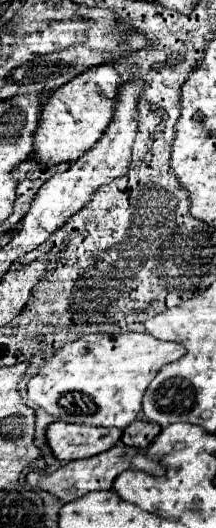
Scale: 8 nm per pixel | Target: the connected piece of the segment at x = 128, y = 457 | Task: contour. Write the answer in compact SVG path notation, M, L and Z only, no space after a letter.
M119 442L111 450L105 450L105 452L97 454L97 456L93 456L93 458L87 458L87 460L73 460L67 466L61 466L59 470L51 472L51 474L29 472L27 474L27 482L33 488L41 488L41 490L57 496L61 502L71 502L75 498L85 496L87 492L93 492L93 490L111 490L113 480L123 470L143 470L143 472L149 472L153 476L165 474L165 470L157 462L151 462L143 450L135 450L135 448L129 448L129 446Z

